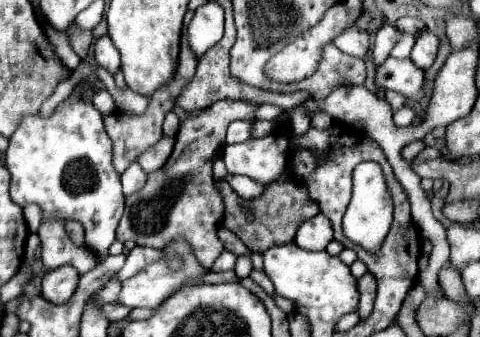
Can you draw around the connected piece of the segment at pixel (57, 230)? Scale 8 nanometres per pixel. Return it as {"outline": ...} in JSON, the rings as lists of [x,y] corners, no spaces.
{"outline":[[[62,219],[44,221],[38,229],[38,237],[42,241],[42,263],[46,269],[72,265],[82,275],[100,263],[92,251],[88,251],[84,245],[76,247],[68,239],[66,231],[62,229]]]}

